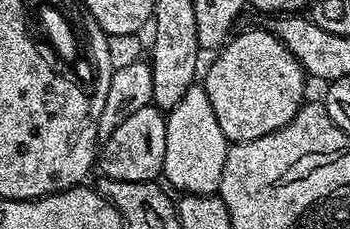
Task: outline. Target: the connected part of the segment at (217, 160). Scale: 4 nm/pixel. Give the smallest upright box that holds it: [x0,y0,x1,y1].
[163,84,231,195]

